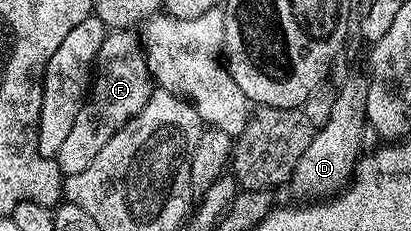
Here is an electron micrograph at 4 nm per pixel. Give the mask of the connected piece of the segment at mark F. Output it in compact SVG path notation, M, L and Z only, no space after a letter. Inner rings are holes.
M114 30L107 34L99 48L93 74L87 101L55 157L57 166L66 177L83 172L103 150L104 144L111 140L111 136L141 112L155 92L140 37L131 30Z

